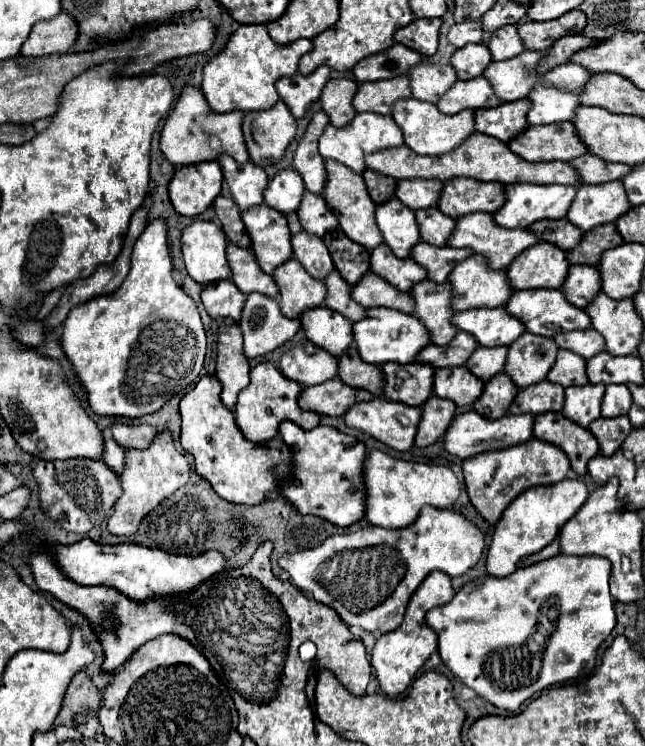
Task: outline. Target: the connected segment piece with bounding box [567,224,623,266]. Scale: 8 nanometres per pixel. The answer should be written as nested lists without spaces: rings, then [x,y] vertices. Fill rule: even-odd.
[[[601,224],[583,234],[583,240],[573,250],[567,252],[567,260],[569,264],[597,266],[605,250],[621,244],[623,244],[623,238],[619,236],[615,224]]]

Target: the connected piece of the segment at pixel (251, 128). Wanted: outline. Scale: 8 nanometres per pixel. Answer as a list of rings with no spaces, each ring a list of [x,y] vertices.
[[[279,100],[269,110],[245,112],[243,118],[247,150],[251,160],[259,166],[269,160],[279,160],[285,154],[289,142],[295,138],[295,130],[295,118],[283,100]]]

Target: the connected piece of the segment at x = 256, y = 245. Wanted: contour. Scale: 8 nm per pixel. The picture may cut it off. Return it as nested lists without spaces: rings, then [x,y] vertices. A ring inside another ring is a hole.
[[[259,204],[241,212],[241,220],[251,238],[251,248],[263,272],[273,274],[273,270],[293,256],[291,250],[291,232],[287,220],[275,208]]]

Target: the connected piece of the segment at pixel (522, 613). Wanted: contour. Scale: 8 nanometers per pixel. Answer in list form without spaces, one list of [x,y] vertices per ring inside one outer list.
[[[557,554],[549,560],[515,570],[511,576],[473,580],[465,584],[447,604],[427,612],[427,624],[439,636],[439,654],[447,668],[481,698],[497,708],[515,712],[533,694],[553,684],[563,684],[581,674],[591,674],[601,642],[615,626],[615,608],[609,594],[611,562],[603,556]]]

